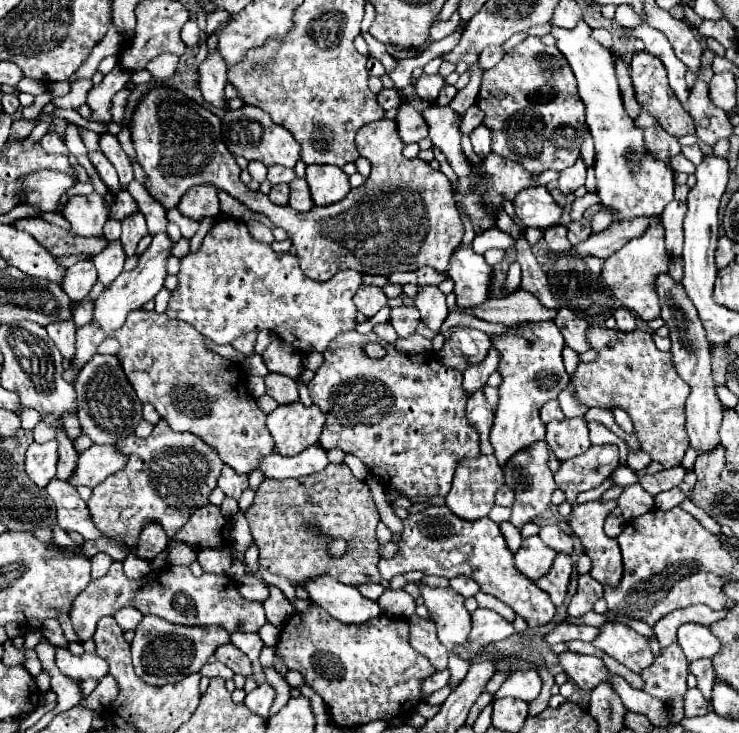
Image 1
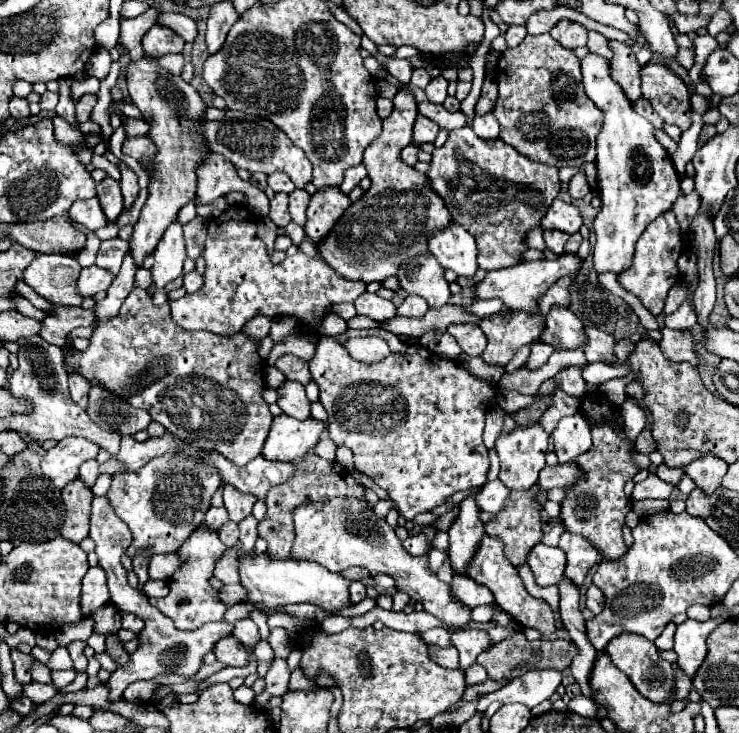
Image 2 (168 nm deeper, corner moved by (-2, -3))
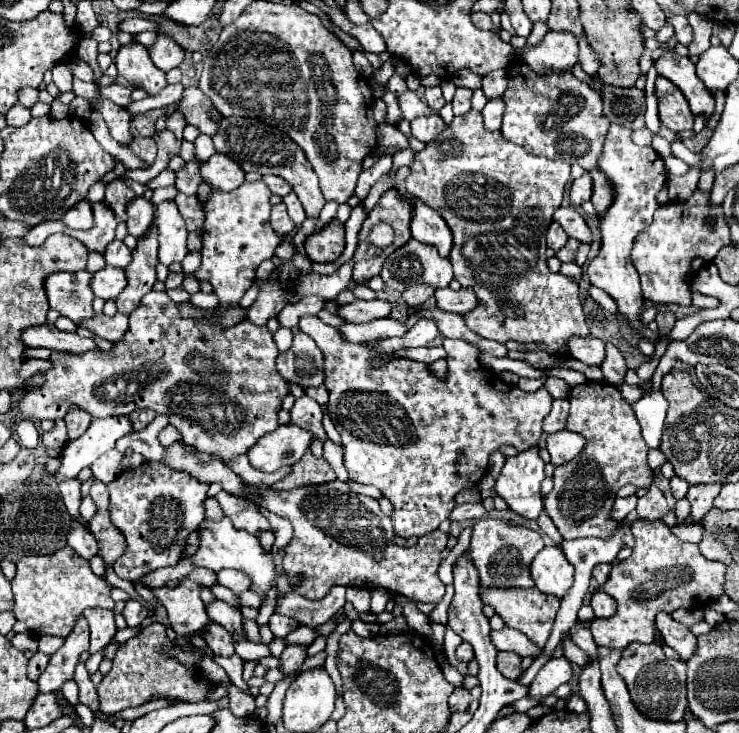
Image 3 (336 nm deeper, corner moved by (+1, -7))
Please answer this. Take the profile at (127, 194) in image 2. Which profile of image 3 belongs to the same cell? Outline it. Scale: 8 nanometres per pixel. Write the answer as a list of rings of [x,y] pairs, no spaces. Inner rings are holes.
[[[134,197],[126,205],[126,215],[128,215],[128,219],[126,219],[128,233],[134,237],[142,237],[142,235],[146,235],[146,231],[152,225],[154,205],[144,197]]]

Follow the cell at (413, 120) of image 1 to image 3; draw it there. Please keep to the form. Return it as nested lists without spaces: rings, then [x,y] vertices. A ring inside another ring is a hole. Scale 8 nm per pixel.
[[[432,113],[428,117],[418,117],[412,121],[412,135],[422,143],[434,141],[436,135],[440,135],[442,131],[444,131],[444,121],[440,119],[438,113]]]

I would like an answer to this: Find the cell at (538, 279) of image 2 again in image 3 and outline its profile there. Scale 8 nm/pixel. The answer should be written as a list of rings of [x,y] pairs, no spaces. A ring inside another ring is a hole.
[[[450,287],[440,289],[434,293],[434,297],[436,297],[440,309],[452,311],[452,313],[468,313],[474,307],[478,307],[478,297],[474,295],[474,291],[464,289],[464,287],[458,291],[452,291]]]

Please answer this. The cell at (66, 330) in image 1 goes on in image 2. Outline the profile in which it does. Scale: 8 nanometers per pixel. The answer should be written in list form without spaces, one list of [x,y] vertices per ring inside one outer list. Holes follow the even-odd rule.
[[[69,375],[69,393],[71,393],[71,399],[73,399],[81,409],[87,407],[89,389],[91,389],[91,387],[85,383],[85,379],[77,379],[77,375]]]

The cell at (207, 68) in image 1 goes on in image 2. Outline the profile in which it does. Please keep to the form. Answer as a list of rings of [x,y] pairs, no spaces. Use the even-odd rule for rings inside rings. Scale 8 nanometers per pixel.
[[[225,1],[225,3],[215,3],[209,11],[209,19],[207,19],[207,51],[219,51],[221,45],[225,43],[225,37],[229,33],[229,29],[233,27],[233,23],[239,19],[239,13],[235,11],[233,1]]]

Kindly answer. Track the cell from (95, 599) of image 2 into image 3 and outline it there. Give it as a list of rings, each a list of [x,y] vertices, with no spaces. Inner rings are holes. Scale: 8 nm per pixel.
[[[82,615],[82,619],[78,619],[76,627],[72,629],[72,633],[66,637],[66,643],[50,657],[46,671],[38,677],[40,693],[52,693],[52,691],[60,689],[60,685],[64,681],[72,679],[80,653],[88,651],[88,639],[90,639],[88,621]]]

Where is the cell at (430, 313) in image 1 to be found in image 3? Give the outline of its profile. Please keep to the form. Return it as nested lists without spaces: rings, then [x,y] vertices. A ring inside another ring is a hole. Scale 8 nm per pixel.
[[[410,239],[396,251],[402,251],[402,255],[400,252],[398,255],[392,254],[380,273],[386,287],[400,293],[414,285],[430,285],[434,289],[448,287],[452,267],[448,259],[442,259],[434,247]]]

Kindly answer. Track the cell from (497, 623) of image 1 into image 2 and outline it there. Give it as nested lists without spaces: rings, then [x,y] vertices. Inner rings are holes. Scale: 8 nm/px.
[[[459,631],[459,633],[451,633],[451,643],[459,651],[461,667],[467,669],[475,663],[477,655],[489,647],[491,639],[485,631]]]

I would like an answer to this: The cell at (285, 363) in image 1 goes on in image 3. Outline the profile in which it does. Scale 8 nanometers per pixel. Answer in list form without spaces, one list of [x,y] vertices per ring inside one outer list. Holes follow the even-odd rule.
[[[300,329],[294,331],[294,343],[290,351],[278,355],[276,359],[278,373],[300,387],[318,387],[324,381],[322,373],[322,353],[318,345]]]

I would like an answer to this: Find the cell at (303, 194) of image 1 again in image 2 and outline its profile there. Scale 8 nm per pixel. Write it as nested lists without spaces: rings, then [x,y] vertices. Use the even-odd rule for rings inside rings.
[[[295,189],[289,195],[289,213],[291,213],[293,221],[297,225],[301,225],[301,227],[305,225],[305,211],[307,211],[309,199],[311,199],[311,195],[305,189]]]

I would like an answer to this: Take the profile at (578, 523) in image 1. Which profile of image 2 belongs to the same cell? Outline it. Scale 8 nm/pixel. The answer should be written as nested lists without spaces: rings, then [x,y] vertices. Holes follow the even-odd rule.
[[[597,389],[593,393],[583,395],[581,413],[591,425],[593,445],[589,451],[585,451],[585,455],[573,459],[573,463],[581,469],[581,477],[575,481],[573,487],[565,489],[565,499],[561,501],[559,519],[563,521],[567,531],[581,533],[605,555],[605,559],[615,561],[621,559],[621,555],[625,555],[627,551],[623,541],[623,525],[625,525],[625,515],[631,511],[631,501],[623,493],[623,485],[629,479],[633,479],[635,473],[641,469],[631,457],[633,441],[615,423],[617,407],[607,399],[605,393]]]

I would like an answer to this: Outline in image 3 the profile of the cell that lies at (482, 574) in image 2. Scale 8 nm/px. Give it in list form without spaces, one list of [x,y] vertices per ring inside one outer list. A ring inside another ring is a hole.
[[[480,587],[480,597],[482,597],[484,603],[488,603],[496,609],[496,613],[504,619],[504,623],[508,627],[522,631],[538,647],[546,645],[548,635],[550,635],[552,625],[554,625],[558,603],[560,603],[558,597],[546,595],[546,593],[538,591],[536,587],[526,589],[526,591],[522,591],[522,589],[500,589],[500,587]]]

